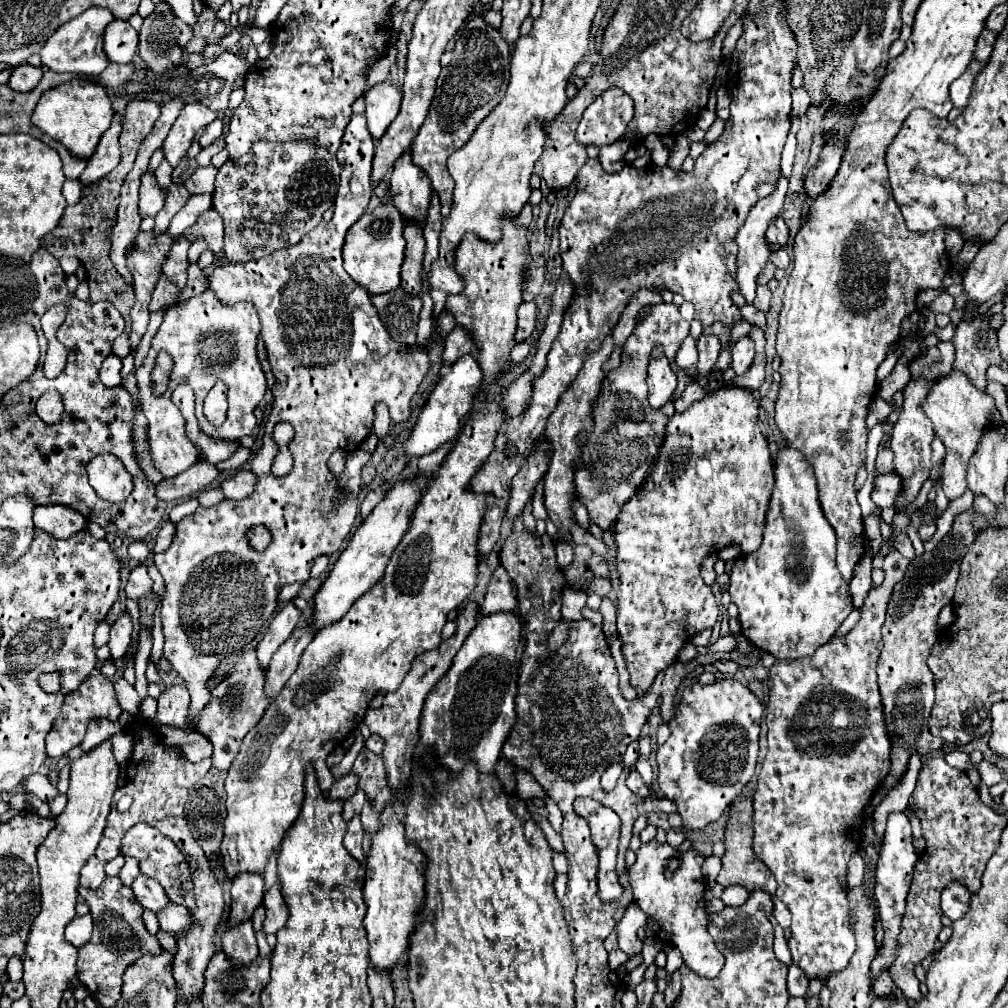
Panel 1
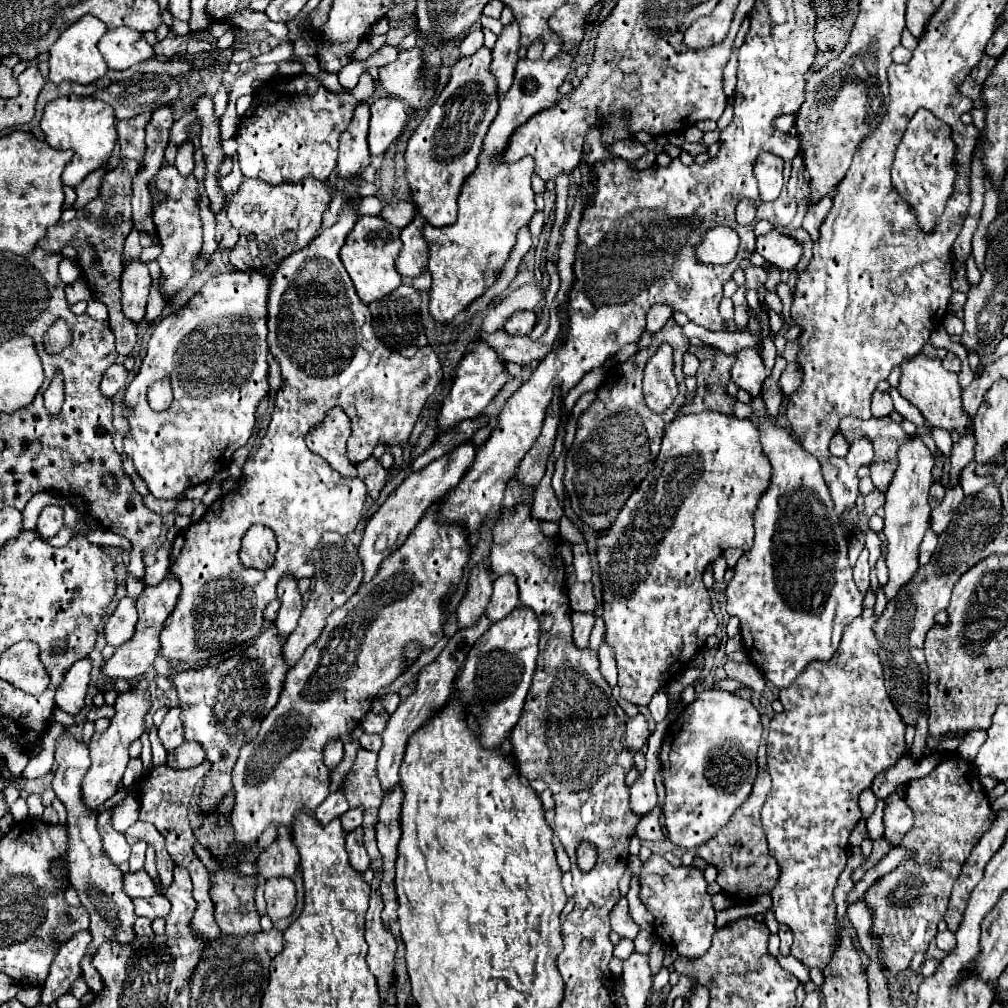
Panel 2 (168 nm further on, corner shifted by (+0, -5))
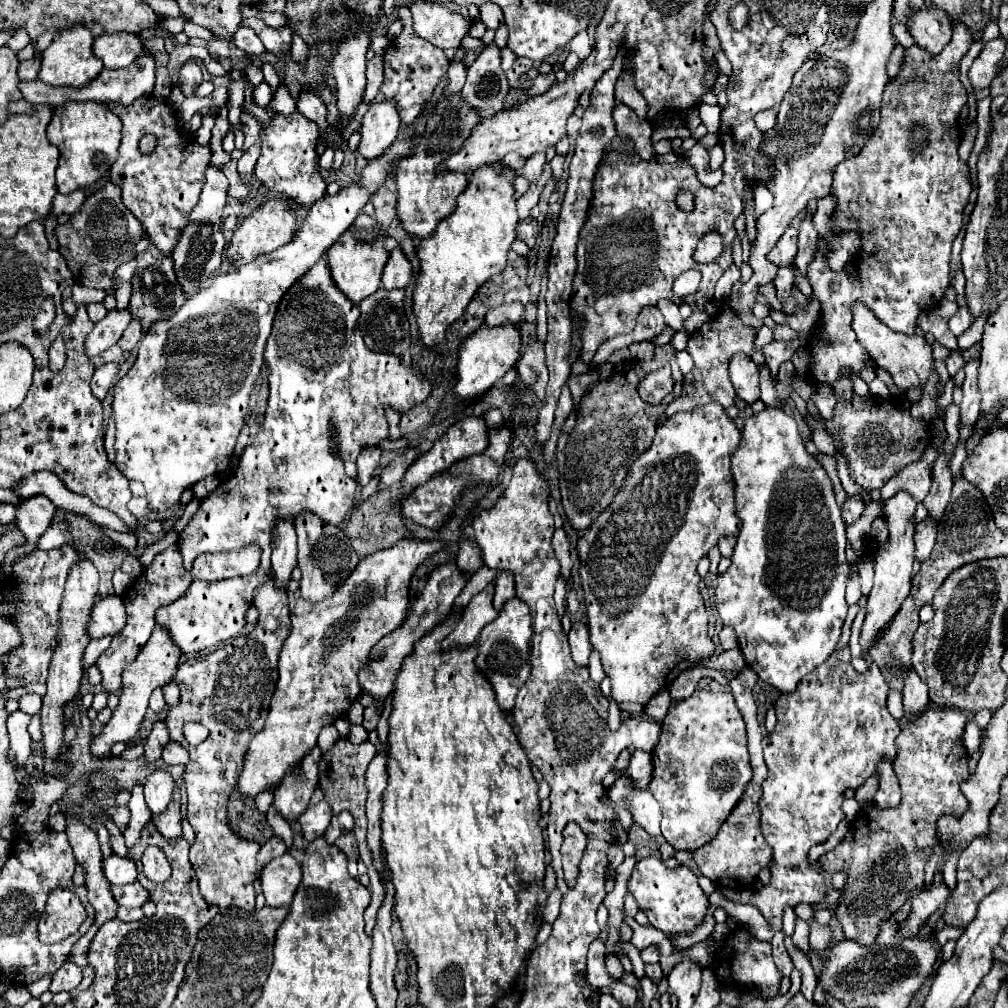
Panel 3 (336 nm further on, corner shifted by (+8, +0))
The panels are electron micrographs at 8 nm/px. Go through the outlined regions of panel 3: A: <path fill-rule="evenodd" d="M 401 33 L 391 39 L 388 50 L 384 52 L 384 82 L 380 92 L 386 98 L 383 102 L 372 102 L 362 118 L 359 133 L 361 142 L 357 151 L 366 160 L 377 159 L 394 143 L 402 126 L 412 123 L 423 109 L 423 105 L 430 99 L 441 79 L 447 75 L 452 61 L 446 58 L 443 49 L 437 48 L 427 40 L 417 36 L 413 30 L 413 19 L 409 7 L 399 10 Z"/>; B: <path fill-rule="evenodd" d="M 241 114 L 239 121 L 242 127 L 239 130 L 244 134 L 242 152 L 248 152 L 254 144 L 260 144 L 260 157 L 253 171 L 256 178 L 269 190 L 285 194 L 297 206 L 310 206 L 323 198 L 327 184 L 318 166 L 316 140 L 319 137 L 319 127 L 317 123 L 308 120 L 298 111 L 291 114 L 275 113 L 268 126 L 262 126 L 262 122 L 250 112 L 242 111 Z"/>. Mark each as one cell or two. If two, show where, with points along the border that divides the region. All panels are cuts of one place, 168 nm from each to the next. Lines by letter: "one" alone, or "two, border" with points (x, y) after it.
A: two, border (385, 101), (391, 101), (398, 110), (402, 125)
B: one

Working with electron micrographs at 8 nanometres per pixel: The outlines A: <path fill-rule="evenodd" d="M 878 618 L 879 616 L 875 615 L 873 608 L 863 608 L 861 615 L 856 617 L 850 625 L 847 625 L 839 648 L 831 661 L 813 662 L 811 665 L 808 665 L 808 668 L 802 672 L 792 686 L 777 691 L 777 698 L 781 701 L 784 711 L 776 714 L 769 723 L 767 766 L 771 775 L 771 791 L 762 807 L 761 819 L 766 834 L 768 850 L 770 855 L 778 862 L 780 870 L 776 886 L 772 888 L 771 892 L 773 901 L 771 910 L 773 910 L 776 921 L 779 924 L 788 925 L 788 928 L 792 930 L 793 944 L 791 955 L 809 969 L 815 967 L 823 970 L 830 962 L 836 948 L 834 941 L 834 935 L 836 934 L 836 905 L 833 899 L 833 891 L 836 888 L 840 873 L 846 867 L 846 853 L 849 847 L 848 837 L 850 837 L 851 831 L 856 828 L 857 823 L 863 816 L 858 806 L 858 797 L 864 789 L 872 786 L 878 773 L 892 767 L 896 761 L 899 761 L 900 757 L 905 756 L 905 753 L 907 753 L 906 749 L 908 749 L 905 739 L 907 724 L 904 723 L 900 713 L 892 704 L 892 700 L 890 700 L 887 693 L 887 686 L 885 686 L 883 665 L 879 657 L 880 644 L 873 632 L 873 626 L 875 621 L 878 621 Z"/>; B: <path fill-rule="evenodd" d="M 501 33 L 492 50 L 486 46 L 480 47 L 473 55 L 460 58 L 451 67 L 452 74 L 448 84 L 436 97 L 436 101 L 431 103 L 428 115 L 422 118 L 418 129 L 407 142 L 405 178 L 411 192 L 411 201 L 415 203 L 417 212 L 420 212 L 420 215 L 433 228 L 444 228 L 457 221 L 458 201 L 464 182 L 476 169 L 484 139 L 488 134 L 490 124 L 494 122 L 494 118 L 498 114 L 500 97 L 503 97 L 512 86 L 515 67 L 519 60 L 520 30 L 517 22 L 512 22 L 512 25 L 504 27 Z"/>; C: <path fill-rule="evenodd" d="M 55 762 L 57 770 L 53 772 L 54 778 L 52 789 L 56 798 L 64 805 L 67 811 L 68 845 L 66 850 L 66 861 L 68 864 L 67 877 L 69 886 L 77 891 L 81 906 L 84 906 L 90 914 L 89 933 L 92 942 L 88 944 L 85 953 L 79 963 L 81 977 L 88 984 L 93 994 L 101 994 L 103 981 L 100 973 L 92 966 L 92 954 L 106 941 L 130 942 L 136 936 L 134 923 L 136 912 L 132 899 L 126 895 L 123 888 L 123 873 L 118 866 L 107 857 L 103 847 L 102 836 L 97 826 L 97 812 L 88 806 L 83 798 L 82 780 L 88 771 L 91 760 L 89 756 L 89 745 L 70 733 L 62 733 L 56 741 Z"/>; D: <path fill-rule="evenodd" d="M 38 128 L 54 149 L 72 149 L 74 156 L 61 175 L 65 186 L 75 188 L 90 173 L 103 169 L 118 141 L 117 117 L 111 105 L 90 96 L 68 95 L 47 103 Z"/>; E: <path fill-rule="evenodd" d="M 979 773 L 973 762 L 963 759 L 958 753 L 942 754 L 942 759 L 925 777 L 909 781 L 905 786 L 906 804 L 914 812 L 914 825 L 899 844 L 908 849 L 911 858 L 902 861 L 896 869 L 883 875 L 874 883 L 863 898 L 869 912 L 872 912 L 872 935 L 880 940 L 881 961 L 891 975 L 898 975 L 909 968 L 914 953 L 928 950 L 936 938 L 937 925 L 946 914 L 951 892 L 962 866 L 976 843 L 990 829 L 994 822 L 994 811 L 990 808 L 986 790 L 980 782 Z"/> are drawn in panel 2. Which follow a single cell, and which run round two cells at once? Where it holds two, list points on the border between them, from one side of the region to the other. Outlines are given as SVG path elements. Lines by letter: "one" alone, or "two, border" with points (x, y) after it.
A: one
B: two, border (491, 50), (489, 69), (495, 79), (496, 94), (499, 97)
C: one
D: one
E: one

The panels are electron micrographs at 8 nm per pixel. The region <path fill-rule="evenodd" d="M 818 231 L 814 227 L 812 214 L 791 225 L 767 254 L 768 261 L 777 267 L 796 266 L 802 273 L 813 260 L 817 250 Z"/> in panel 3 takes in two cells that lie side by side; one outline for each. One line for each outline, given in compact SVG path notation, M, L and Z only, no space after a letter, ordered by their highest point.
M808 213L803 220L796 224L796 227L799 231L799 237L793 266L805 273L816 253L819 235L816 227L814 227L812 214Z
M796 224L791 225L776 242L774 248L767 254L768 261L772 261L777 267L794 265L797 254L797 240L799 231Z

